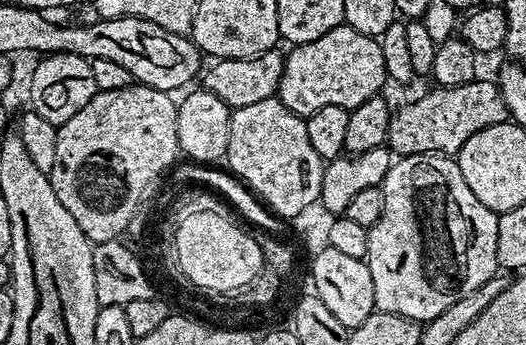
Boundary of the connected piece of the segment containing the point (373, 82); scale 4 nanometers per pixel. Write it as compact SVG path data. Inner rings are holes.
M334 27L325 33L325 37L292 46L290 50L283 60L277 98L298 115L312 115L317 113L317 109L325 109L325 105L341 105L348 109L365 105L365 101L384 90L383 86L388 86L385 57L381 57L378 38L357 33L357 29L352 27Z

